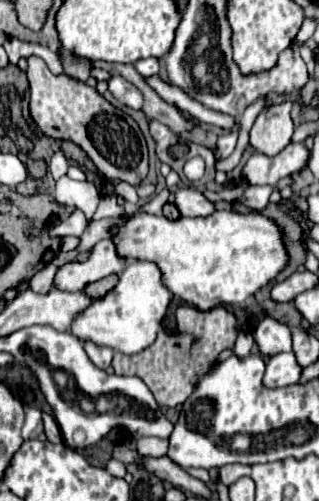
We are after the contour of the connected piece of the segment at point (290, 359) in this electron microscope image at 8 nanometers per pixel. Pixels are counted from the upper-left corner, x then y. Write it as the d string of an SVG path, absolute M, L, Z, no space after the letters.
M284 352L268 360L264 384L268 388L280 388L280 386L296 384L300 376L302 376L302 368L298 368L298 362L294 360L294 352Z

